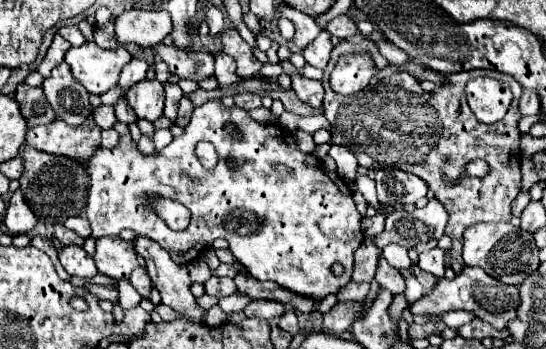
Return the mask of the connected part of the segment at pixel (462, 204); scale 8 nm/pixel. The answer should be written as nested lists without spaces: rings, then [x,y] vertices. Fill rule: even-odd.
[[[364,35],[348,37],[332,49],[332,57],[322,79],[323,88],[326,89],[322,107],[326,119],[332,123],[332,143],[352,149],[362,167],[396,167],[406,173],[414,173],[428,183],[430,191],[450,215],[446,235],[452,237],[452,269],[456,275],[460,275],[464,269],[462,233],[478,221],[510,221],[510,203],[520,193],[522,173],[518,121],[522,115],[518,111],[518,101],[522,95],[522,87],[510,75],[490,69],[470,69],[466,73],[450,75],[452,83],[438,89],[436,93],[422,91],[420,83],[412,79],[412,75],[400,73],[390,75],[390,89],[380,87],[380,91],[366,91],[366,97],[344,97],[332,91],[329,79],[338,57],[352,53],[368,53],[372,59],[382,59],[384,65],[388,63],[378,53],[378,47]],[[472,77],[492,77],[510,85],[514,99],[502,121],[484,125],[472,115],[472,111],[468,111],[468,103],[464,99],[464,83]],[[478,157],[490,165],[490,173],[482,179],[470,177],[466,173],[468,161]]]

